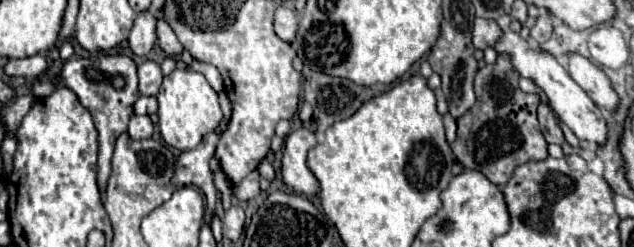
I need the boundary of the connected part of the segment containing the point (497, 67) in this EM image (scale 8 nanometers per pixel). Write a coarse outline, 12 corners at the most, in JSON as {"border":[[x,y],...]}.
{"border":[[500,54],[458,120],[456,160],[504,186],[548,156],[538,94]]}

